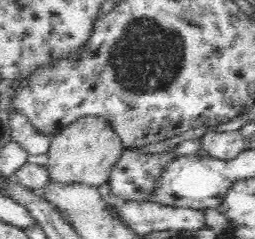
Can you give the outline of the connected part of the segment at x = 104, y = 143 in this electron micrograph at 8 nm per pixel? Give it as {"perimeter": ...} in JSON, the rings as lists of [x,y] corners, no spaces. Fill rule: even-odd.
{"perimeter":[[[88,114],[51,137],[47,147],[49,177],[54,181],[84,181],[100,186],[109,181],[125,151],[126,147],[112,122],[101,114]]]}

